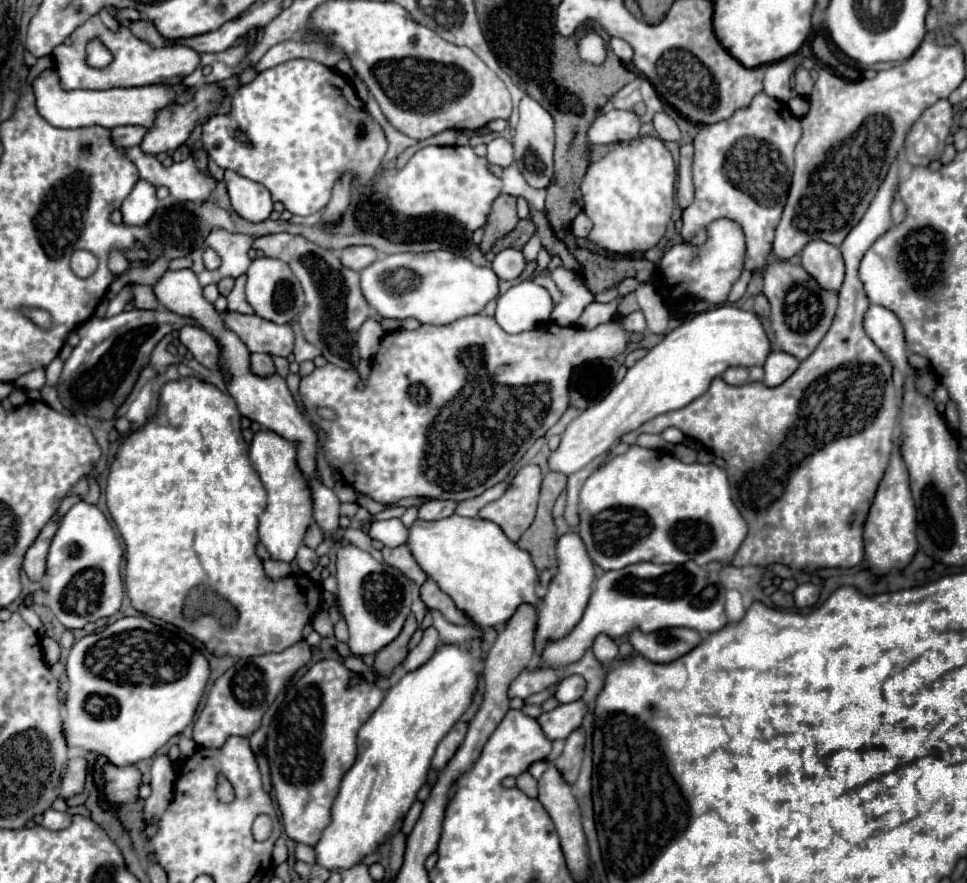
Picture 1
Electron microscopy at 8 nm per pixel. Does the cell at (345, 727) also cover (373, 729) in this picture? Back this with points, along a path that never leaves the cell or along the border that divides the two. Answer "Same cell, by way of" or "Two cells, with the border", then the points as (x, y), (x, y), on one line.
Two cells, with the border (332, 806), (343, 775), (351, 769), (352, 764), (355, 764), (358, 751), (357, 735), (361, 727), (379, 708), (385, 693)

